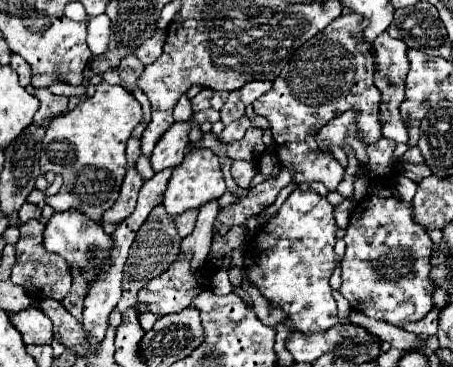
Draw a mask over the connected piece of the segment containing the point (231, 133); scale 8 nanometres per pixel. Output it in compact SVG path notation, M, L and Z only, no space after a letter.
M244 114L240 120L234 120L232 124L228 124L222 134L220 134L220 140L222 142L234 142L234 140L240 140L244 138L244 132L250 128L250 118Z

